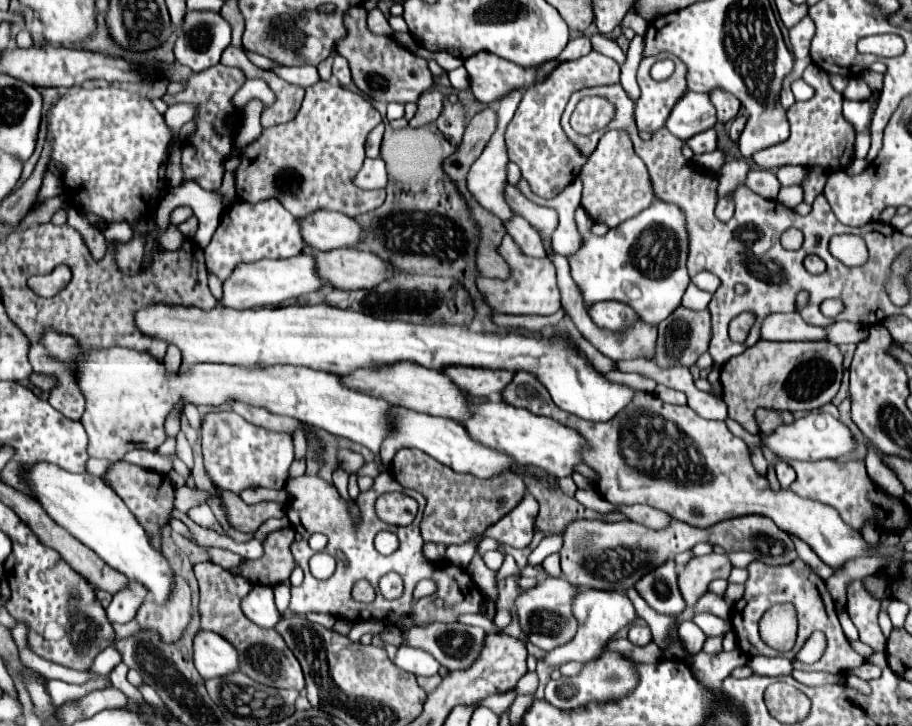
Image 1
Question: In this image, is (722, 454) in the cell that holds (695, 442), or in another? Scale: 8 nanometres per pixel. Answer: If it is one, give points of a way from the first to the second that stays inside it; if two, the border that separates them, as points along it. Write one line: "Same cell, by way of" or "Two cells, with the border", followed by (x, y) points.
Same cell, by way of (701, 445)

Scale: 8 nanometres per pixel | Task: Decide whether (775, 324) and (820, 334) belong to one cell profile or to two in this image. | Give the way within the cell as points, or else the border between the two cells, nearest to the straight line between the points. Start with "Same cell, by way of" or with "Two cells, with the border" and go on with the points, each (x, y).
Same cell, by way of (798, 331)

